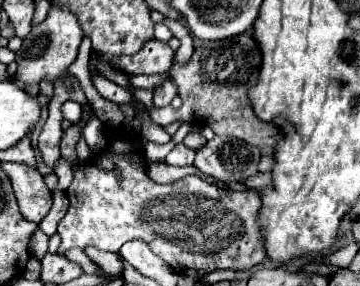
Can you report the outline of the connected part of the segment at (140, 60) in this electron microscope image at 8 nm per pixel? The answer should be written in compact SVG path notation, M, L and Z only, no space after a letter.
M153 38L153 40L147 40L137 54L111 58L107 64L129 76L157 74L157 72L167 72L171 68L173 56L175 56L175 52L171 50L171 46L167 42Z

